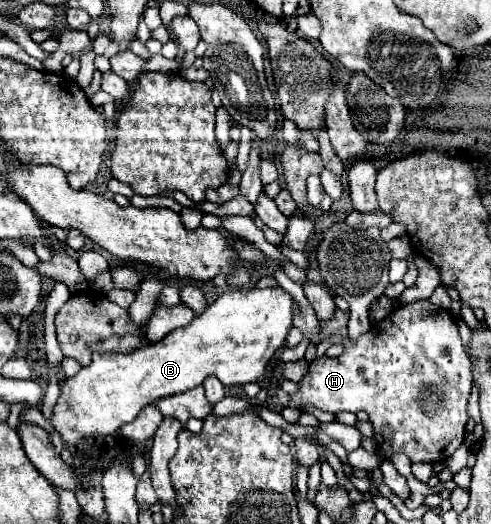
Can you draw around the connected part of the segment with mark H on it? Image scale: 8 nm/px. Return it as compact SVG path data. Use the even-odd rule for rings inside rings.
M431 300L403 304L377 322L363 338L351 342L345 336L343 346L345 352L341 356L323 356L309 364L297 392L291 396L291 408L313 406L325 412L365 410L375 428L377 450L385 458L403 452L411 462L433 464L447 460L463 444L473 372L451 312L445 312ZM429 398L435 400L433 410L427 406Z

